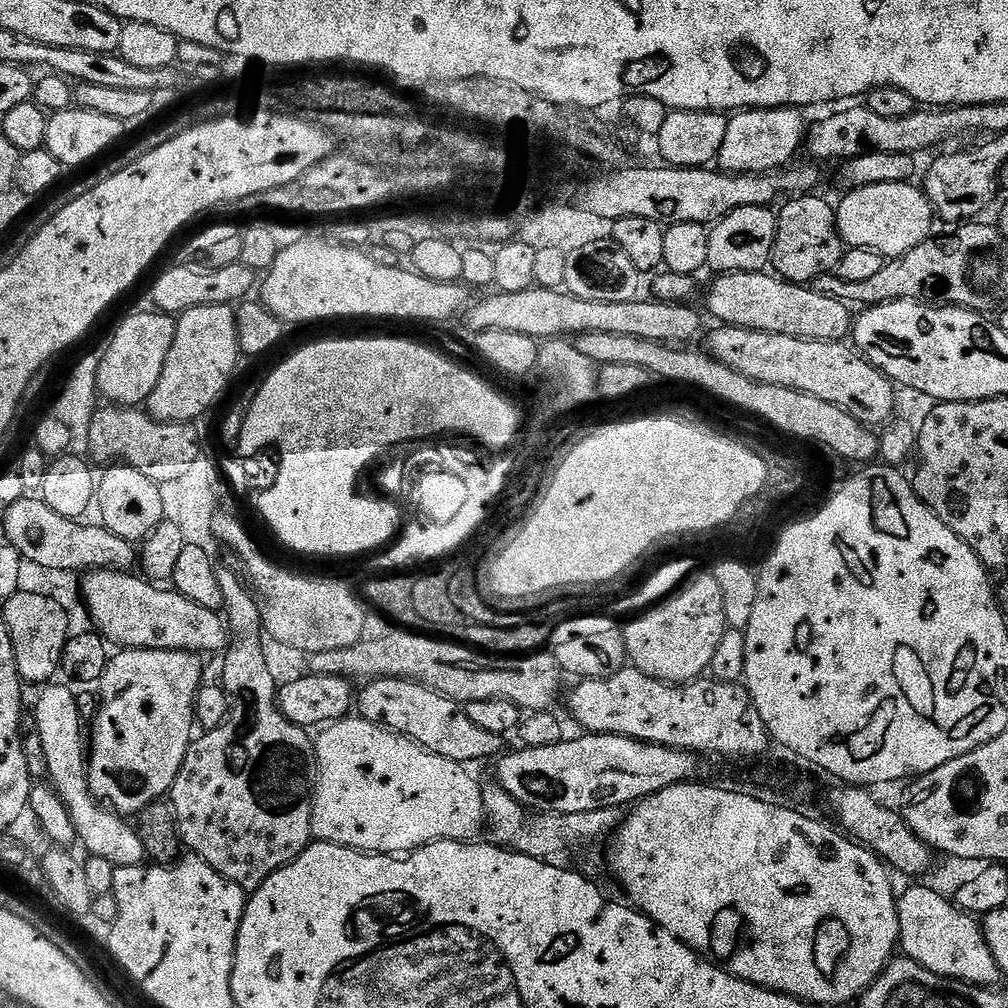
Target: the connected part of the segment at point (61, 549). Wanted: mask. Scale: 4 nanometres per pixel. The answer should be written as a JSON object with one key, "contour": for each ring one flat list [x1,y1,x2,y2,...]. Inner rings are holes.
{"contour":[[25,498,7,505,4,512,3,539,29,565,37,564,48,572,107,572,132,570,138,564,137,549,128,540,118,538,108,528,62,518,39,498]]}

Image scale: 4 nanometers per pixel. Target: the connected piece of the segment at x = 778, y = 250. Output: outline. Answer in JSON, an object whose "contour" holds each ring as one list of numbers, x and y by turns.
{"contour":[[804,194,792,199,782,210,779,209,776,224,775,249,772,252,771,265,781,279,793,284,807,285,820,276,833,273,840,265,845,253,843,240,837,230,835,207,816,194]]}

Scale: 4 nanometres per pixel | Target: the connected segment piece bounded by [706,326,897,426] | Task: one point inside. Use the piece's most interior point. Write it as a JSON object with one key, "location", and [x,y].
{"location":[829,370]}

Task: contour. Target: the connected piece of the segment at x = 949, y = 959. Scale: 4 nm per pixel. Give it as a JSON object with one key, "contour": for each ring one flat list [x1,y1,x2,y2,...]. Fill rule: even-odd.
{"contour":[[908,888,899,893,896,909,898,910,898,926,900,927,900,943,903,955,909,960,918,962,926,970,948,980,963,980,965,984,992,986,1001,979,1000,967,990,954,990,946,984,937,981,921,975,915,957,908,951,899,948,900,940,892,932,888]]}

